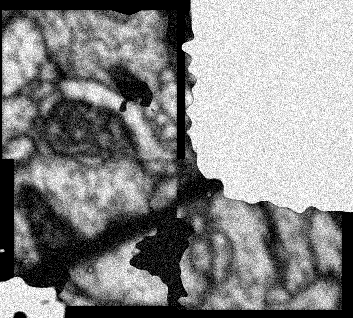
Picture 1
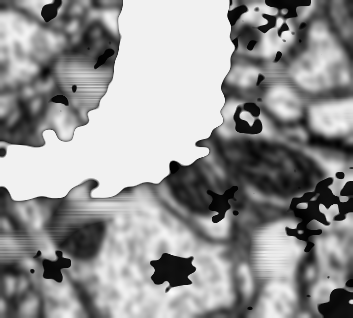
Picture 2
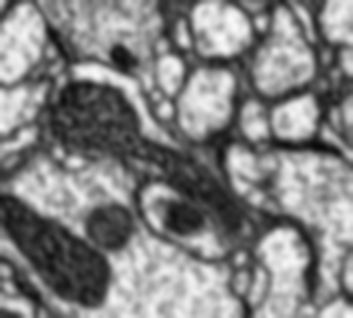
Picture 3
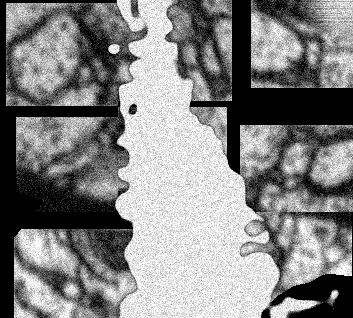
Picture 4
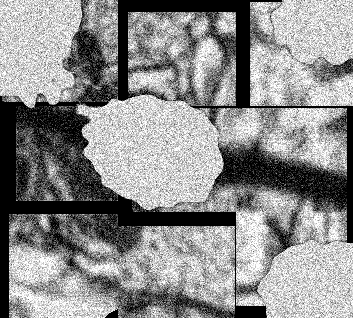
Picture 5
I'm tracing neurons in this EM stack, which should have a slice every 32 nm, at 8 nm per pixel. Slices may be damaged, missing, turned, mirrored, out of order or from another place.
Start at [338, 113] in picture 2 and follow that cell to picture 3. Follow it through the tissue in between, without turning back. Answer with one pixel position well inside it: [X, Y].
[294, 121]

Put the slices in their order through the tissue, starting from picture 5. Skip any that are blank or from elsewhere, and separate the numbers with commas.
5, 4, 3, 1, 2

